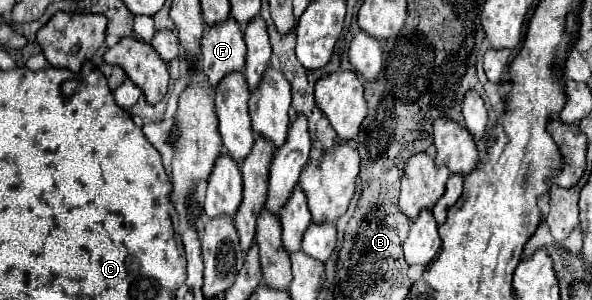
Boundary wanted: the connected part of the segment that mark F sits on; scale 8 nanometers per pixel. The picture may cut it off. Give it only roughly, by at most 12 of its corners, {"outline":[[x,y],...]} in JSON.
{"outline":[[232,18],[206,26],[202,72],[216,86],[246,62]]}

